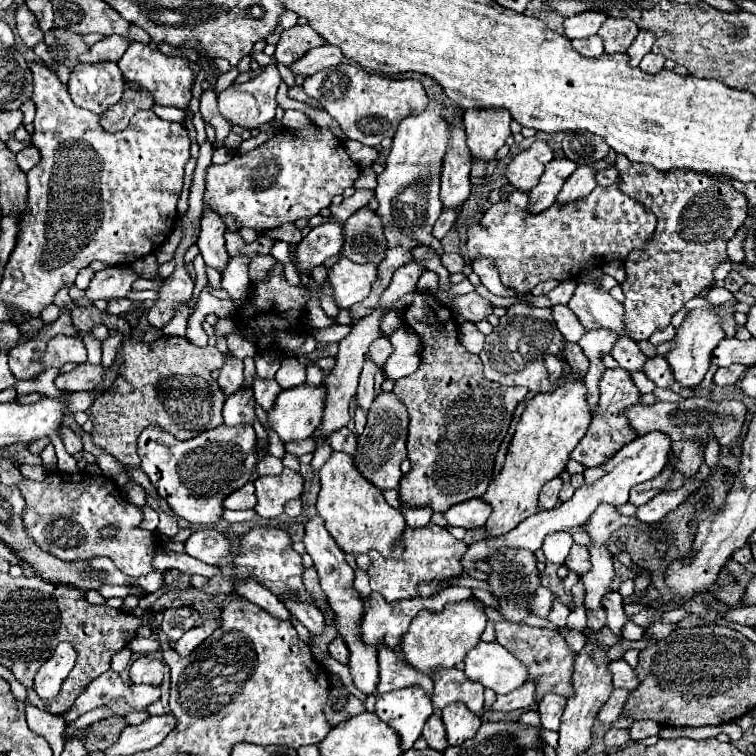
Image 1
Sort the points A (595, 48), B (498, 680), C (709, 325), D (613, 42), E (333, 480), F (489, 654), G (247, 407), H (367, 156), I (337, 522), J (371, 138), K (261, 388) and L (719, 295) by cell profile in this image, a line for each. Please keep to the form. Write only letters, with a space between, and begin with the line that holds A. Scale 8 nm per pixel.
A
B F
C
D
E I
G
H
J
K
L

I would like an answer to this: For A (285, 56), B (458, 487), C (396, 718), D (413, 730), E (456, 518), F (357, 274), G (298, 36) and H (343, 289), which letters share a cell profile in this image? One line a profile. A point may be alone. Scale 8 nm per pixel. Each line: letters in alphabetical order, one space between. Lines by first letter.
A G
B
C D
E
F H

